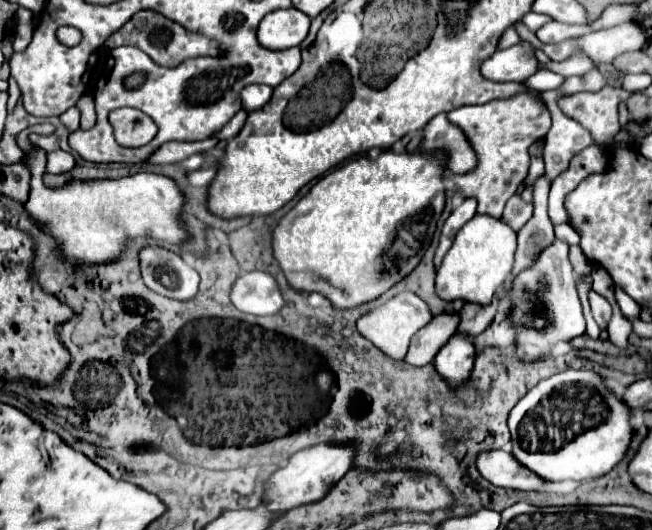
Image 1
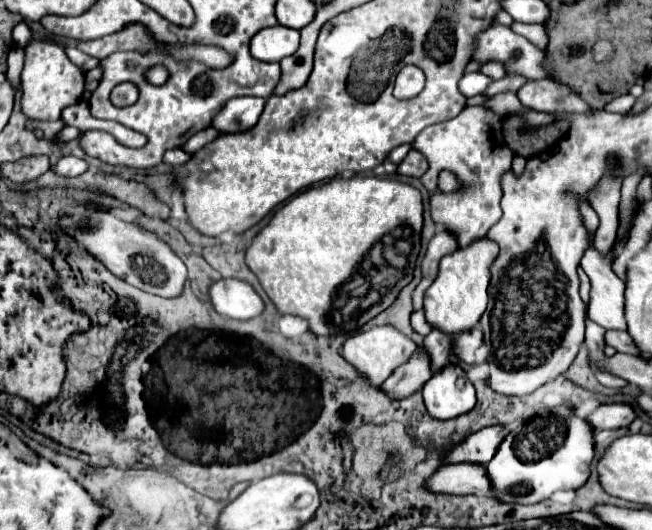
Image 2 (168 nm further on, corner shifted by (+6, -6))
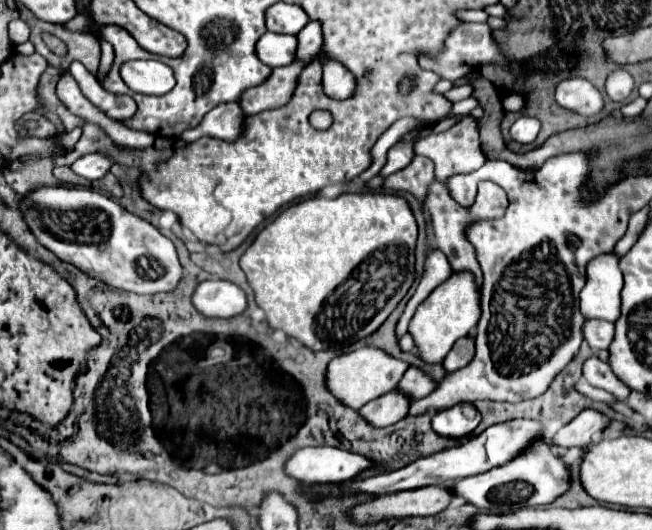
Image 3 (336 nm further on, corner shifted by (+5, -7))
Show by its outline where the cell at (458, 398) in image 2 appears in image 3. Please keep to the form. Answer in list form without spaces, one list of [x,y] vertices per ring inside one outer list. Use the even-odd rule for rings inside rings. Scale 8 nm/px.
[[[460,403],[436,413],[432,417],[432,429],[442,437],[466,439],[466,435],[470,435],[478,427],[480,419],[482,417],[472,403]]]

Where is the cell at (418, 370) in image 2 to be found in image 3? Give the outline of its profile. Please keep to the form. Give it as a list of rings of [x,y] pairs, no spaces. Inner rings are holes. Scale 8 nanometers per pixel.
[[[390,391],[384,397],[378,397],[366,403],[358,413],[372,427],[390,427],[406,417],[410,407],[410,399],[398,391]]]

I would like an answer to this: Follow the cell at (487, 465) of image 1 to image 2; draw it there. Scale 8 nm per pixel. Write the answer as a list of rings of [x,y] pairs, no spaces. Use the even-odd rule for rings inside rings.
[[[473,462],[441,466],[429,480],[429,490],[443,494],[489,494],[485,466]]]

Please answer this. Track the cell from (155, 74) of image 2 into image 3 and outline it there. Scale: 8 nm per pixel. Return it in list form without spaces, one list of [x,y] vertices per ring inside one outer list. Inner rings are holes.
[[[154,59],[124,63],[120,67],[120,77],[132,91],[144,95],[164,95],[176,85],[174,71],[166,63]]]

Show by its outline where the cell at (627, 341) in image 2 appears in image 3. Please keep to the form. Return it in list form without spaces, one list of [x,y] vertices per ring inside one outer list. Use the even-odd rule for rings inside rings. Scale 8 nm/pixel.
[[[586,319],[582,325],[582,335],[592,347],[592,351],[608,349],[612,337],[614,337],[614,323],[602,321],[602,319]]]

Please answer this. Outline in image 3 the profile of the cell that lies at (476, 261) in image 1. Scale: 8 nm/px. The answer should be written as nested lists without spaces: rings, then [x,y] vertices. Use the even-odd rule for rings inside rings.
[[[452,273],[442,285],[438,285],[426,301],[416,309],[412,321],[410,321],[410,335],[414,339],[414,351],[416,355],[430,363],[442,363],[452,345],[466,337],[480,319],[480,291],[474,283],[472,273]]]

